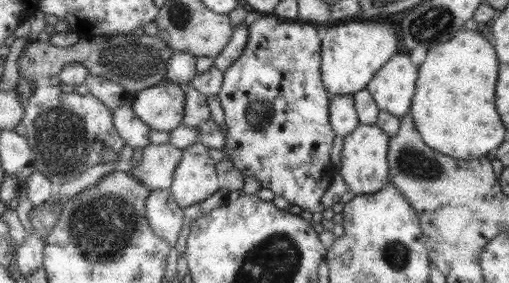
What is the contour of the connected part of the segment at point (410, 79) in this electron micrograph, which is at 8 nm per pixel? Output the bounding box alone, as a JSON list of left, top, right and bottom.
[367,54,418,117]

